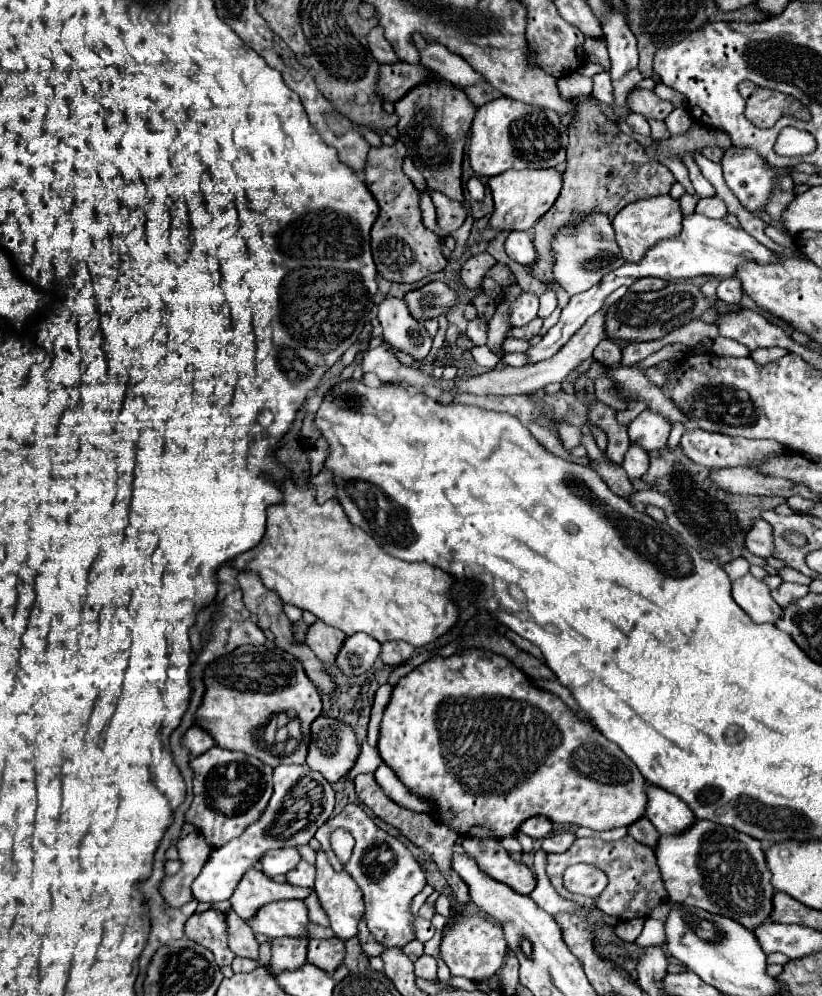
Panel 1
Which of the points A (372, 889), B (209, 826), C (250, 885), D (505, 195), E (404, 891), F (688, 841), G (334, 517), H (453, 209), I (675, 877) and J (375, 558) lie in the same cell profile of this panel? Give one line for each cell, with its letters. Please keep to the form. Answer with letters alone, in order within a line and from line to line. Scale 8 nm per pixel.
A E
B
C
D
F I
G J
H

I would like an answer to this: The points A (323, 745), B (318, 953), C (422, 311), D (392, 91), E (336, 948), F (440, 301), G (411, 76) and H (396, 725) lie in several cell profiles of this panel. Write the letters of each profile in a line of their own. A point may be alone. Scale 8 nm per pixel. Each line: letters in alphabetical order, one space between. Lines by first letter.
A
B E
C F
D G
H

